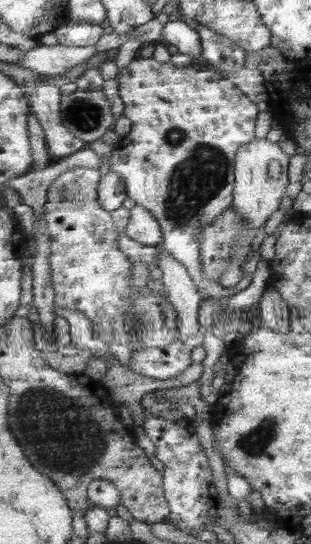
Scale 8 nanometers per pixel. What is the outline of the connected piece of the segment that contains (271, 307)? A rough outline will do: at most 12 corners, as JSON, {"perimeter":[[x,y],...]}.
{"perimeter":[[275,284],[258,308],[263,326],[291,332],[290,306]]}

